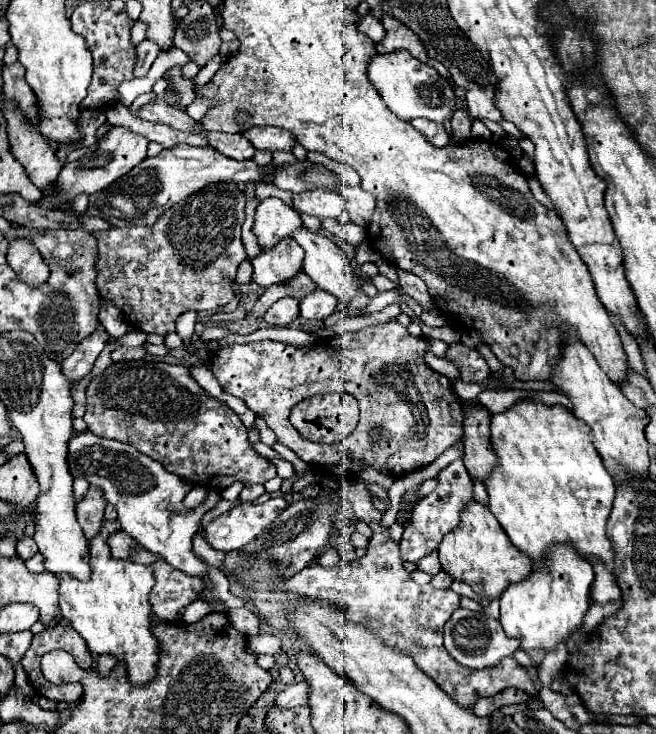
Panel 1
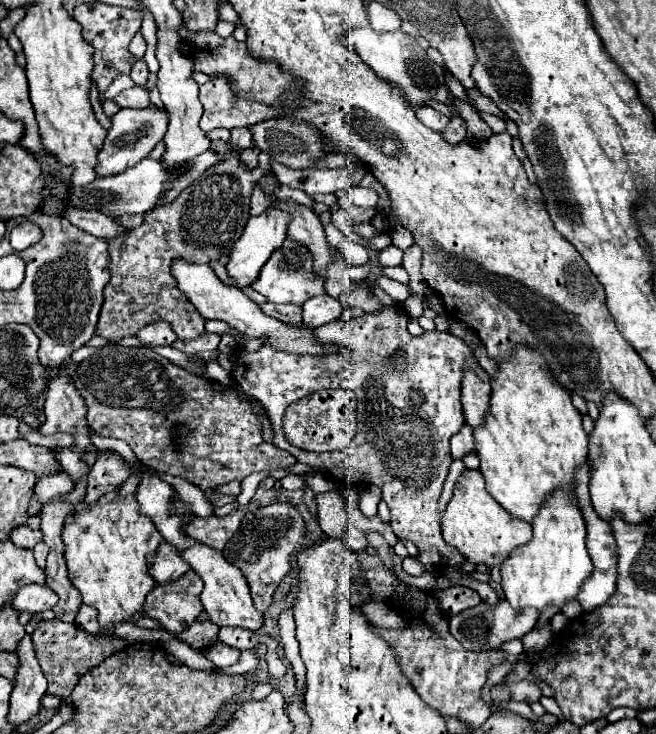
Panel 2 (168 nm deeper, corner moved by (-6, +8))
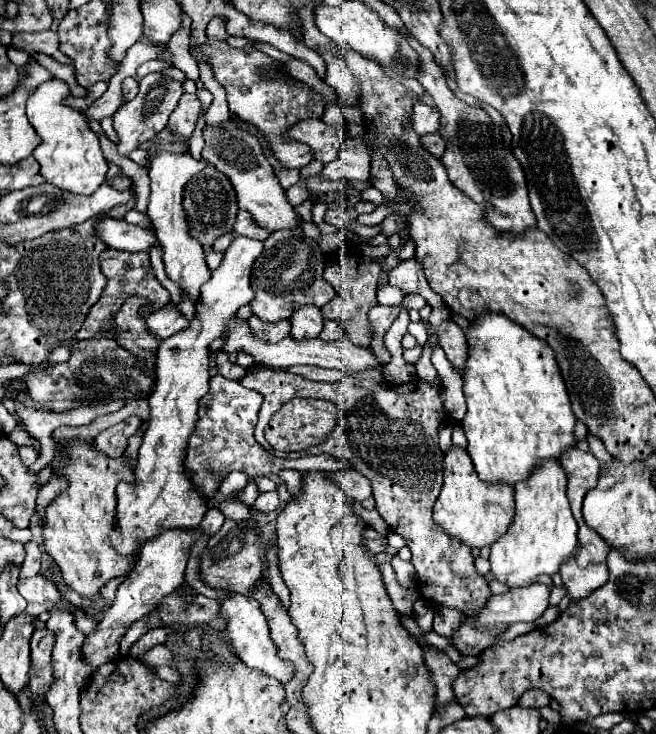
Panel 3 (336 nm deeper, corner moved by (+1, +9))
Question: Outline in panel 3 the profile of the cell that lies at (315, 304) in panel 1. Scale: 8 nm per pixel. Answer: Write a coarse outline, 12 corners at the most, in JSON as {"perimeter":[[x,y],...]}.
{"perimeter":[[300,307],[290,317],[292,339],[314,339],[324,327],[320,309]]}

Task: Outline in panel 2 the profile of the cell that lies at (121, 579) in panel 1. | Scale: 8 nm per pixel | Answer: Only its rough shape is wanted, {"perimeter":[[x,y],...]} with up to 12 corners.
{"perimeter":[[117,490],[65,518],[65,562],[99,628],[143,612],[163,542]]}

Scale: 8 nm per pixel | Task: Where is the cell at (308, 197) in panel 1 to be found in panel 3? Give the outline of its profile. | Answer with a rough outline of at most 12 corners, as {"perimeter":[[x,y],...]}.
{"perimeter":[[346,137],[338,159],[320,175],[368,181],[370,155]]}

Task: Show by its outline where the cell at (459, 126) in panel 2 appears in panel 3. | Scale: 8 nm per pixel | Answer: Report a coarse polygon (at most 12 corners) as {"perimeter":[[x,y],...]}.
{"perimeter":[[442,135],[420,137],[420,145],[428,149],[430,155],[442,157],[446,143]]}

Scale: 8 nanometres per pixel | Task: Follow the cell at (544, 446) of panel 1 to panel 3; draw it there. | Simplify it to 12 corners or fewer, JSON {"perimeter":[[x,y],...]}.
{"perimeter":[[476,317],[466,451],[514,485],[576,445],[552,347]]}

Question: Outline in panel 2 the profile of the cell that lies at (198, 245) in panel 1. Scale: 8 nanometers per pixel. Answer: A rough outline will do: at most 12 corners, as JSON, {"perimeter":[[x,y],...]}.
{"perimeter":[[225,156],[141,226],[107,240],[97,334],[163,320],[195,340],[177,258],[231,252],[263,162]]}

